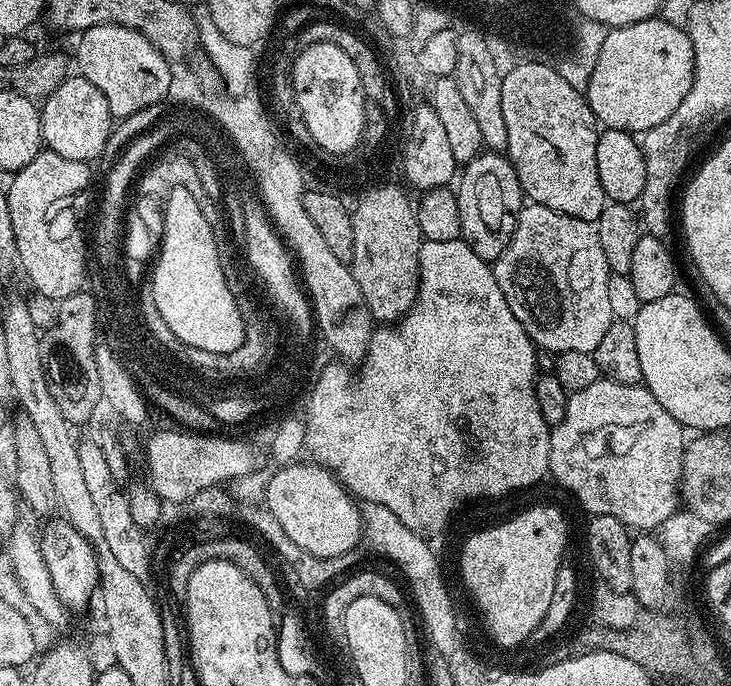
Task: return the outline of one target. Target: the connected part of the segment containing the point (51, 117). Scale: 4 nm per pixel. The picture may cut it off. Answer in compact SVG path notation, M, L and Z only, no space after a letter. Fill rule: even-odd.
M79 74L69 75L63 80L42 102L40 108L40 139L43 147L54 154L62 154L62 158L93 162L108 148L108 139L114 136L114 118L110 114L110 106L106 106L106 98L102 98L102 90L94 86L84 76Z

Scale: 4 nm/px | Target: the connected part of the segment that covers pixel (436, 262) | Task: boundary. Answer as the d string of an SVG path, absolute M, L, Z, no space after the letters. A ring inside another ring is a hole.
M462 238L450 242L424 240L420 245L420 289L416 301L412 303L412 309L400 321L391 326L377 327L373 331L368 352L359 361L360 373L357 376L348 369L351 367L340 362L331 362L321 371L315 385L315 399L312 400L309 437L303 442L303 447L312 455L309 457L315 463L323 464L357 501L388 506L414 533L420 528L436 528L448 516L449 509L461 500L476 502L483 496L504 496L507 492L528 488L531 484L538 483L543 476L549 475L552 434L546 418L542 418L542 410L538 408L536 355L536 345L526 334L522 322L514 318L514 310L510 310L502 290L498 290L492 264L478 258L478 254L474 254L474 250Z

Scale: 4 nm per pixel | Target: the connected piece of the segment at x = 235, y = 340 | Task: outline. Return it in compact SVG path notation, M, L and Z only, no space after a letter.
M182 188L171 189L166 194L165 200L168 201L164 204L164 241L162 241L161 244L159 241L158 255L154 260L154 266L156 264L156 269L152 272L152 283L150 283L154 303L158 308L159 313L162 314L162 318L165 319L170 330L172 330L173 333L182 340L182 342L188 344L190 347L197 347L198 350L214 351L216 354L226 354L230 351L237 351L238 348L242 346L244 338L242 314L239 313L238 306L236 305L236 293L232 291L229 277L226 275L226 268L224 272L223 266L220 265L220 248L216 245L219 244L218 238L212 233L206 215L202 214L201 207L197 205L197 200L194 199L193 194L190 194L189 191Z

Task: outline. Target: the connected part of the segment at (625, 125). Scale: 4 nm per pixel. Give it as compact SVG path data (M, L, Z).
M653 18L634 22L630 26L610 28L598 60L590 74L586 99L590 110L604 128L613 128L633 134L643 134L654 126L666 122L674 110L682 102L692 85L694 78L694 46L690 42L687 31L678 26L672 26L664 19Z

